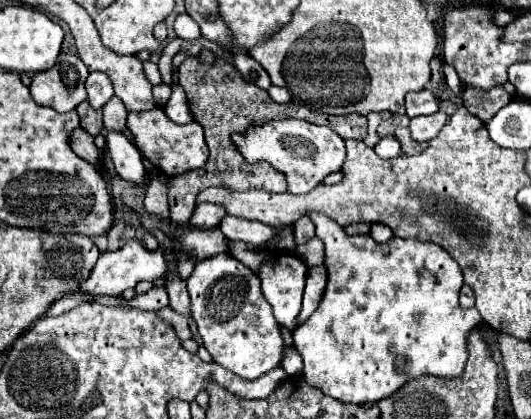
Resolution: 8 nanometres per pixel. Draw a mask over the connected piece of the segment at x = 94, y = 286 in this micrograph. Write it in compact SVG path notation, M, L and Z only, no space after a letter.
M130 239L122 249L114 253L102 253L96 267L92 269L90 277L82 281L80 293L90 293L90 295L112 295L118 297L122 295L128 287L136 287L140 281L154 281L158 277L164 277L168 269L168 263L164 261L164 255L158 251L148 251L138 239Z

